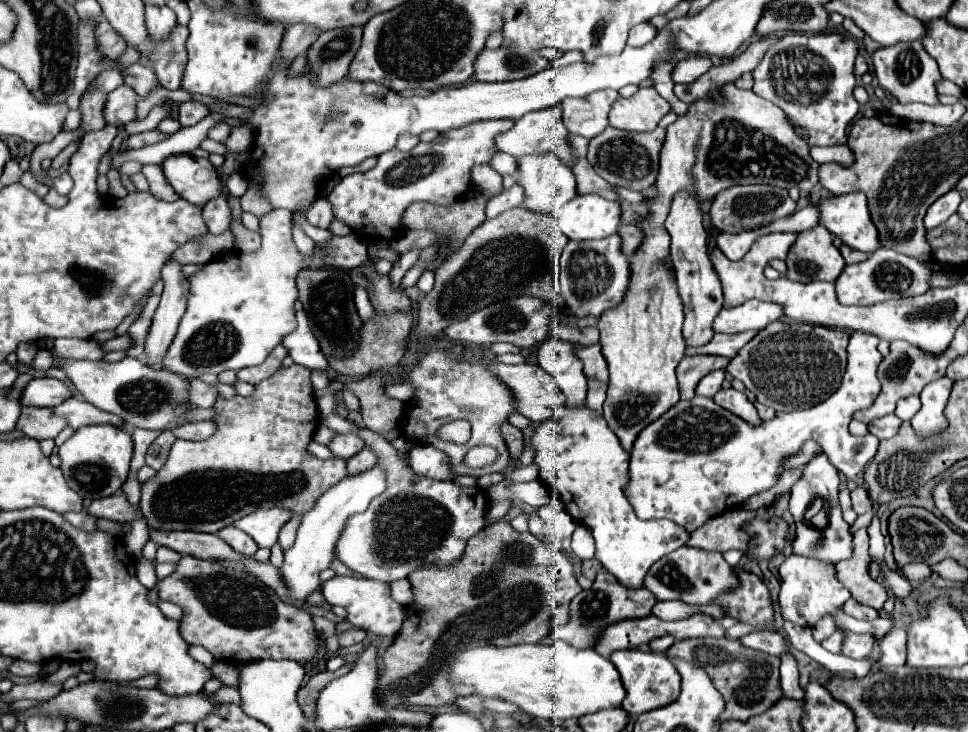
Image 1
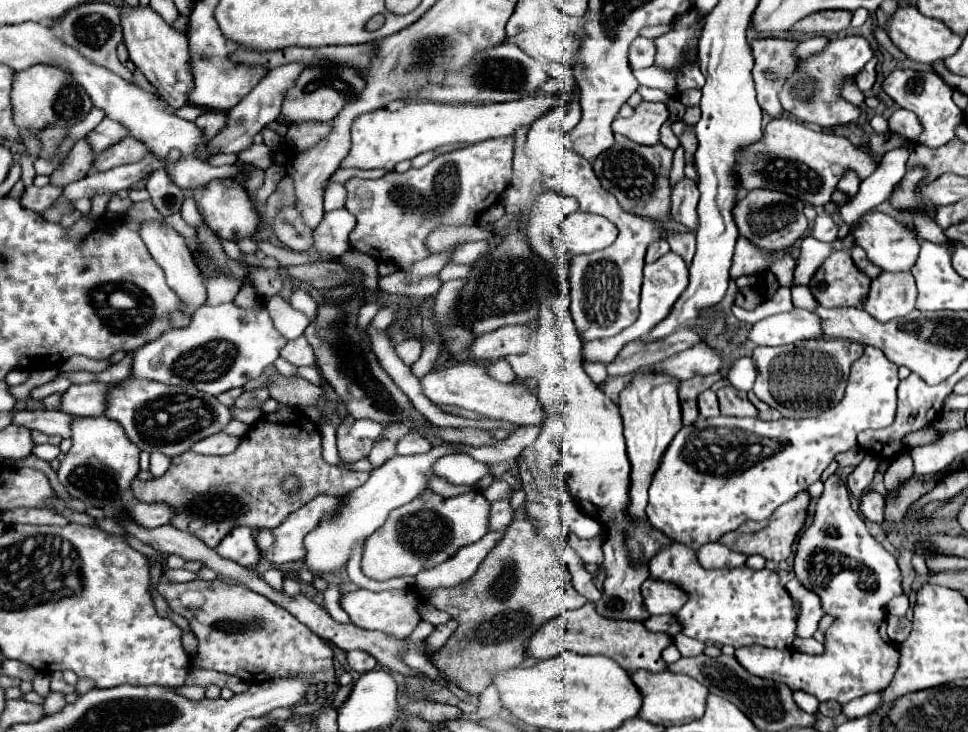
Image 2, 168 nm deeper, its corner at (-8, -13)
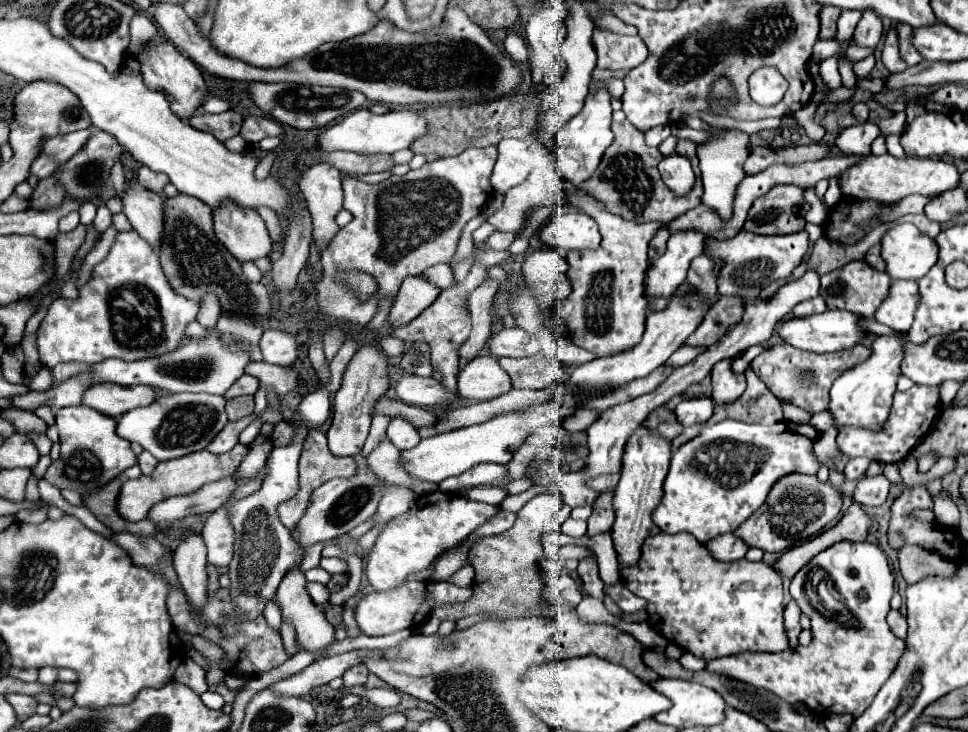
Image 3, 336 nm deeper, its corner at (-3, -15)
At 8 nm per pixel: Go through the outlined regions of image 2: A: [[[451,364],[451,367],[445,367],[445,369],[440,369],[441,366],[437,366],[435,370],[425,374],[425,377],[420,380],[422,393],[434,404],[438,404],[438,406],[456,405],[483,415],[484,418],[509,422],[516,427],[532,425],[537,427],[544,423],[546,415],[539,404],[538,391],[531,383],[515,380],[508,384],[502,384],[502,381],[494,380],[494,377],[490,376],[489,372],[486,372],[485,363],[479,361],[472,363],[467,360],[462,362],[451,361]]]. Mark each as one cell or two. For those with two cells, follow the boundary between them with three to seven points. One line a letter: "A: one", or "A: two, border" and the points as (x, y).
A: one

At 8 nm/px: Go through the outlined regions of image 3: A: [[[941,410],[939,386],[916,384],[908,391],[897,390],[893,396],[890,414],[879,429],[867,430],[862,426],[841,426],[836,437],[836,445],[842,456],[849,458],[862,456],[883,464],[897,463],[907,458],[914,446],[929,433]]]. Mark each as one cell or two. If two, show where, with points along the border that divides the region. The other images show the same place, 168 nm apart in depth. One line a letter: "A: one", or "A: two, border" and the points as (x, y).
A: one

